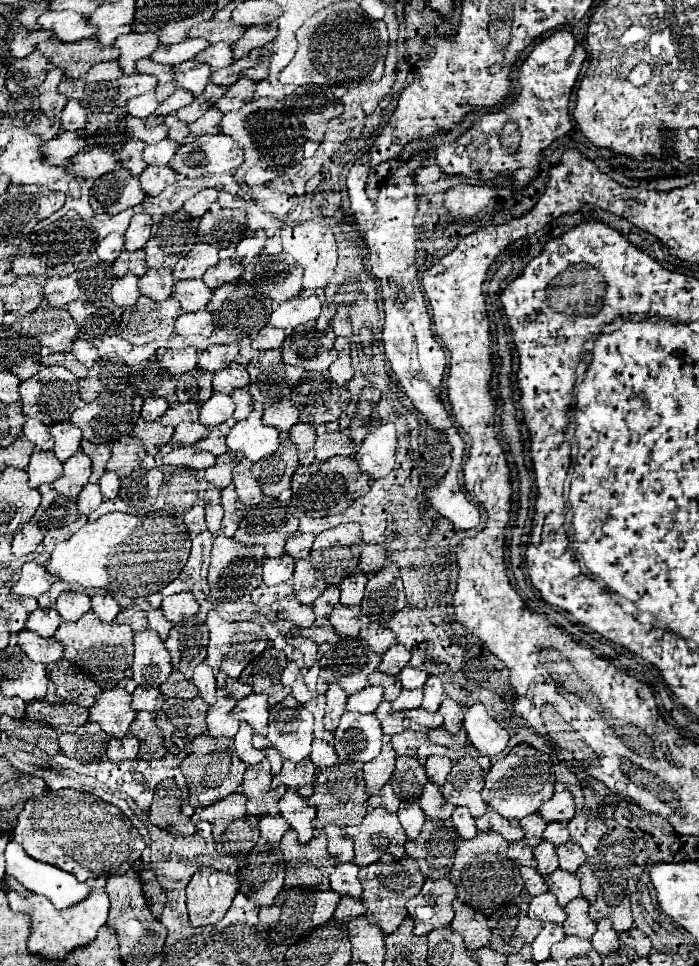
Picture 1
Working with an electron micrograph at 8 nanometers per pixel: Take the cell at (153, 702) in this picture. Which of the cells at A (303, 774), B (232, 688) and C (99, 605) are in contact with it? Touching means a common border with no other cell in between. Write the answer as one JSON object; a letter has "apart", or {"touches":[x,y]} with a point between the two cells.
{"A":"apart","B":"apart","C":"apart"}

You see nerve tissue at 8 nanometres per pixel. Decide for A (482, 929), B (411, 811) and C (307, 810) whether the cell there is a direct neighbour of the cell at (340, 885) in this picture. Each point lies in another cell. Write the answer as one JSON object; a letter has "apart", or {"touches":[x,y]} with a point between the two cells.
{"A":"apart","B":"apart","C":"apart"}

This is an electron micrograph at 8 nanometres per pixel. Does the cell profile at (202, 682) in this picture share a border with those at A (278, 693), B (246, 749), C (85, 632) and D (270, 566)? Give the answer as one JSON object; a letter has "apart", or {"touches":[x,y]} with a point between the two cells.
{"A":"apart","B":"apart","C":"apart","D":"apart"}

